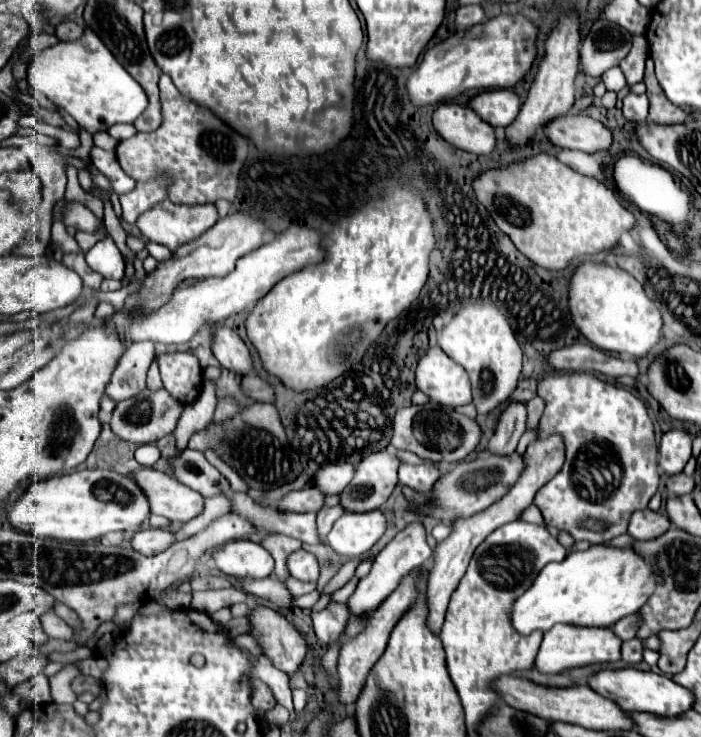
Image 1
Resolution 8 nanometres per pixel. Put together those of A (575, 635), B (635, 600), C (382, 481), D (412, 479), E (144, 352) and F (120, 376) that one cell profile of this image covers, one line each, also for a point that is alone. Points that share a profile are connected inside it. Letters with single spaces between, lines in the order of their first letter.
A
B
C
D
E F

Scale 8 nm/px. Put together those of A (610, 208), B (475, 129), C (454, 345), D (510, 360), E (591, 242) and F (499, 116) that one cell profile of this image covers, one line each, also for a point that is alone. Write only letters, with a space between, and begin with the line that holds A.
A E
B
C D
F

